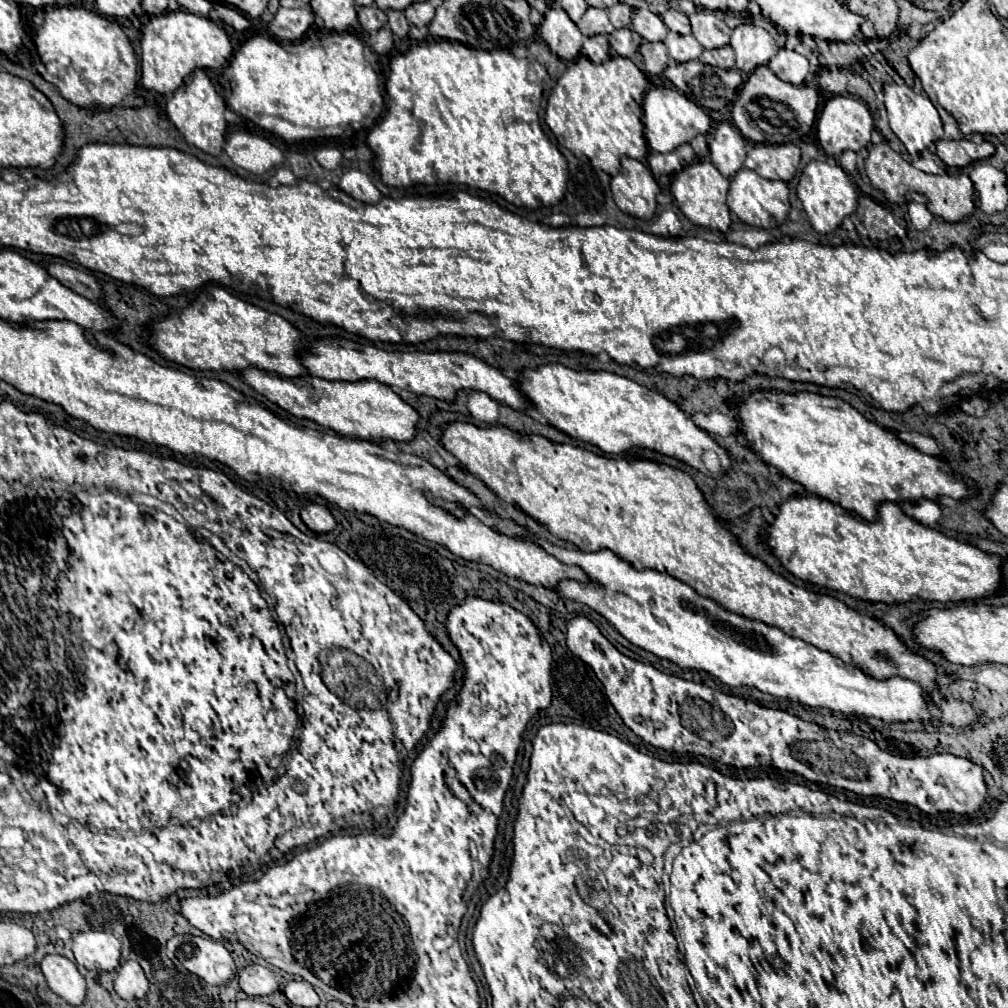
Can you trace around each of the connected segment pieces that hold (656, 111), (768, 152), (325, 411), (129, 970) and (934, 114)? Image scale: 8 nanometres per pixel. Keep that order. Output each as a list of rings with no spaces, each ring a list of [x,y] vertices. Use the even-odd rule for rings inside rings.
[[[652,88],[646,94],[642,108],[644,108],[644,134],[648,146],[656,152],[672,152],[676,146],[690,142],[694,136],[706,134],[710,128],[710,118],[704,114],[704,110],[672,88]]]
[[[754,144],[744,166],[768,180],[788,182],[800,164],[800,148],[794,144]]]
[[[252,368],[252,372],[244,372],[240,380],[292,416],[314,420],[320,426],[332,428],[342,436],[374,442],[382,442],[384,438],[390,438],[394,442],[408,442],[416,434],[418,412],[398,394],[394,394],[386,384],[380,384],[376,380],[332,382],[314,376],[296,376],[296,380],[288,380],[286,376],[276,376],[276,372],[256,372],[256,368]]]
[[[126,960],[114,978],[114,990],[124,1000],[144,998],[148,992],[148,986],[150,986],[150,982],[146,980],[144,970],[134,960]]]
[[[886,84],[884,98],[886,98],[886,110],[888,110],[888,124],[890,124],[892,132],[902,140],[902,144],[906,146],[910,156],[922,154],[932,142],[936,142],[944,136],[942,120],[940,120],[938,110],[934,108],[934,104],[930,102],[928,96],[914,94],[914,90],[908,86]]]

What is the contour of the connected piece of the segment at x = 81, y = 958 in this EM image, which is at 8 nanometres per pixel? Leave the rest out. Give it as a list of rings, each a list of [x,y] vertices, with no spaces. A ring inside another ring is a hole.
[[[80,932],[74,936],[74,958],[86,970],[114,970],[120,964],[120,942],[108,932]]]

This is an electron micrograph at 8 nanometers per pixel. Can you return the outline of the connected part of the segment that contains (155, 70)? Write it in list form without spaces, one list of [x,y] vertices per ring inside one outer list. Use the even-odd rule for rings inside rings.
[[[176,10],[150,18],[142,29],[141,50],[142,84],[148,90],[172,94],[176,88],[180,88],[184,76],[188,76],[192,70],[212,70],[222,68],[224,62],[228,64],[232,44],[228,40],[228,34],[212,20],[186,10]]]

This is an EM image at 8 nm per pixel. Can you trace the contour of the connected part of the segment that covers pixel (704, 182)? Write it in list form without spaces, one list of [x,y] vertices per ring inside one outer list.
[[[696,161],[696,164],[680,170],[676,178],[672,180],[670,192],[676,200],[676,206],[682,210],[682,214],[698,226],[710,228],[710,230],[720,230],[726,232],[730,226],[730,210],[726,206],[726,196],[728,196],[728,186],[730,180],[724,178],[718,168],[709,161]]]

